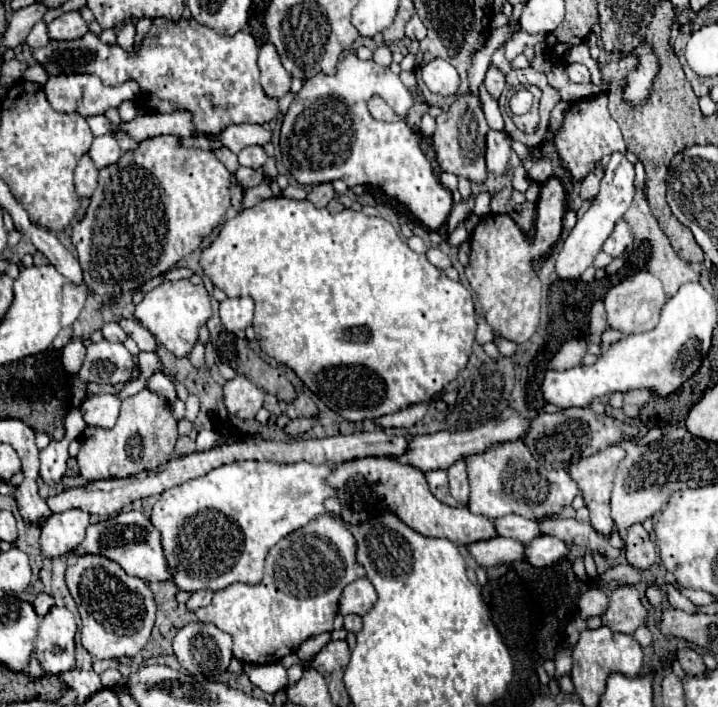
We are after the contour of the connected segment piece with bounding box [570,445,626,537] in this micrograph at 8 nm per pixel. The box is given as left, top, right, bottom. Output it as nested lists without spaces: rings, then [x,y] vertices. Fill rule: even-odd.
[[[610,445],[590,457],[582,457],[578,463],[574,463],[570,467],[570,475],[572,479],[578,483],[580,493],[586,501],[586,507],[590,509],[590,523],[594,525],[594,529],[600,535],[610,535],[610,531],[614,529],[614,521],[610,517],[610,491],[612,491],[612,481],[614,481],[614,471],[618,467],[618,463],[624,459],[626,451],[620,445]]]

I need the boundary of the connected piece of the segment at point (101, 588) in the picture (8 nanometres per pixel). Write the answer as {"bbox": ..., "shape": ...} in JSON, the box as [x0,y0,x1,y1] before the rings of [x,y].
{"bbox":[66,553,156,659],"shape":[[[86,553],[68,559],[66,585],[82,619],[82,645],[90,655],[98,659],[136,657],[148,645],[156,617],[156,603],[146,581],[126,575],[124,569],[108,557]]]}

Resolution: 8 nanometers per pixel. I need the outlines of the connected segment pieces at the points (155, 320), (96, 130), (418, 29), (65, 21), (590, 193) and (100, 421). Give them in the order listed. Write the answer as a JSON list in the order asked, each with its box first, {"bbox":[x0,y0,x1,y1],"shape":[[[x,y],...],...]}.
[{"bbox":[136,279,210,357],"shape":[[[188,279],[166,281],[156,289],[148,291],[144,299],[136,305],[136,317],[170,353],[184,357],[190,353],[194,341],[198,339],[198,327],[210,319],[210,295],[204,285],[192,285]]]},{"bbox":[86,115,112,137],"shape":[[[92,115],[92,117],[86,117],[86,123],[90,125],[90,129],[92,129],[92,133],[94,133],[96,137],[110,133],[110,127],[112,127],[112,123],[110,123],[110,119],[108,119],[106,115]]]},{"bbox":[406,15,426,41],"shape":[[[414,15],[414,17],[406,23],[406,37],[418,39],[418,41],[422,41],[422,39],[426,37],[426,27],[424,27],[424,23],[420,21],[418,15]]]},{"bbox":[48,11,88,41],"shape":[[[70,11],[48,23],[48,37],[56,41],[72,41],[88,33],[86,21],[80,17],[78,11]]]},{"bbox":[580,169,604,201],"shape":[[[594,169],[588,173],[588,177],[580,183],[580,197],[584,201],[592,201],[598,195],[598,187],[600,187],[600,179],[602,179],[604,171],[602,169]]]},{"bbox":[82,395,120,427],"shape":[[[88,395],[82,403],[82,415],[86,425],[92,427],[112,427],[120,413],[120,397],[112,395]]]}]

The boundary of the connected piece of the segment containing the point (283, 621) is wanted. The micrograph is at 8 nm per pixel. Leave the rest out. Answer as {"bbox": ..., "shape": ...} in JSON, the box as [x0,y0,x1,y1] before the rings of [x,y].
{"bbox":[196,517,364,665],"shape":[[[318,517],[306,527],[286,535],[270,549],[266,557],[264,577],[258,585],[234,583],[226,589],[216,591],[212,603],[198,609],[196,617],[202,623],[214,623],[218,629],[232,635],[232,653],[238,661],[246,665],[278,663],[282,657],[294,653],[302,641],[332,631],[332,621],[338,611],[338,599],[342,589],[360,577],[364,577],[364,569],[356,563],[356,543],[350,531],[346,531],[332,517]]]}

